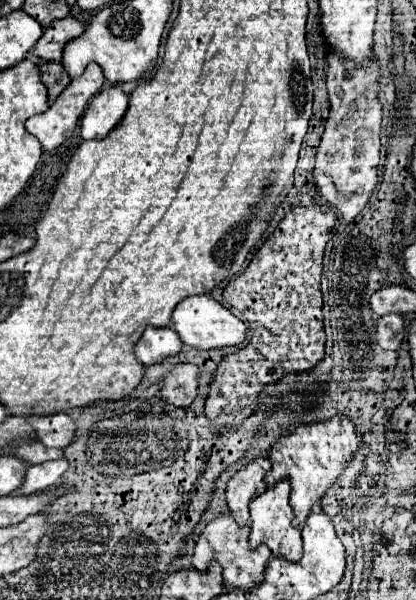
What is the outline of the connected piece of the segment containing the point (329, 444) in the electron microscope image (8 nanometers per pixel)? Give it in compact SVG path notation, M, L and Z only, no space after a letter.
M332 417L326 423L300 425L294 433L280 437L280 441L270 449L272 471L266 475L266 487L288 479L290 481L290 505L294 509L294 525L302 525L312 507L328 493L328 489L340 479L346 465L352 461L360 445L360 437L348 417Z

